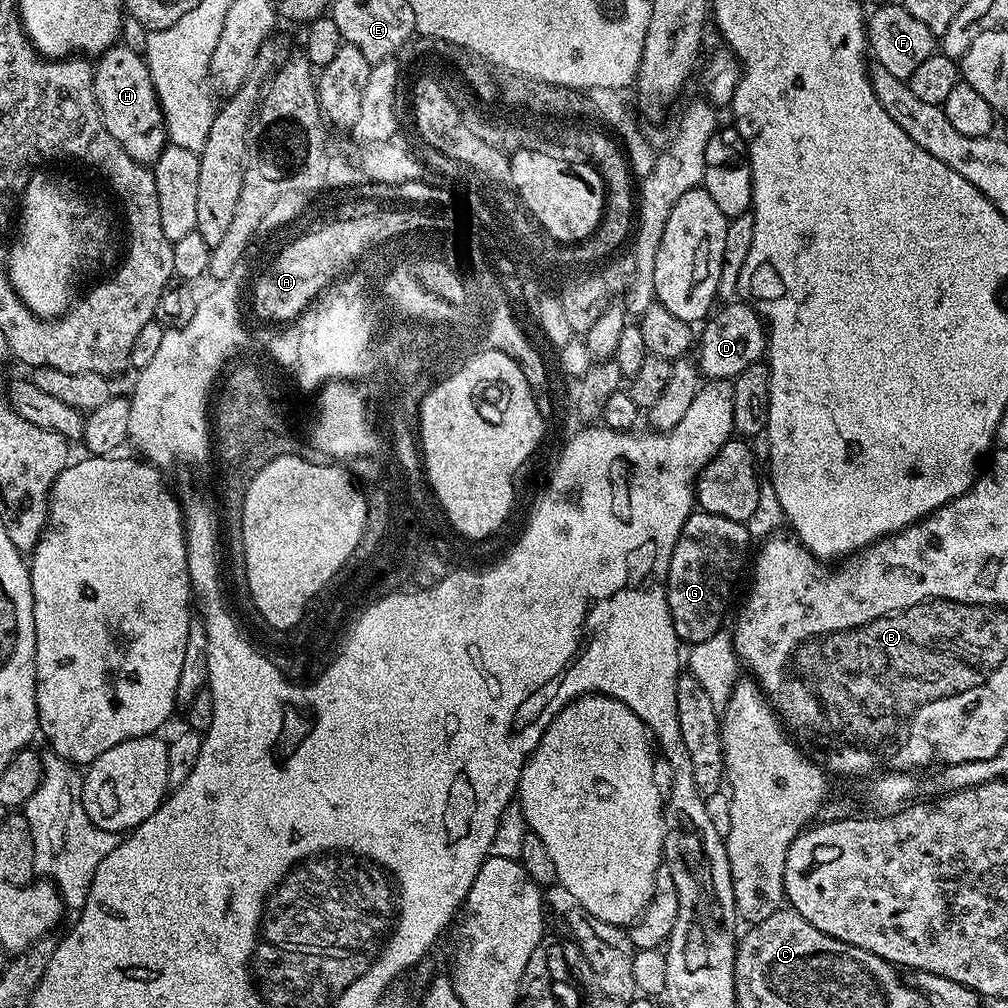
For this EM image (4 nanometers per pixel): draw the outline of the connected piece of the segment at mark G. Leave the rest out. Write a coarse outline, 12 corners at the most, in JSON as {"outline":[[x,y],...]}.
{"outline":[[694,510],[668,567],[676,637],[725,627],[747,523]]}

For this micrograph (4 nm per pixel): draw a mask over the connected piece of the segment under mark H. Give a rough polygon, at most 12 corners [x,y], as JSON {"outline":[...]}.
{"outline":[[143,55],[95,61],[94,98],[110,134],[155,165],[168,126]]}

